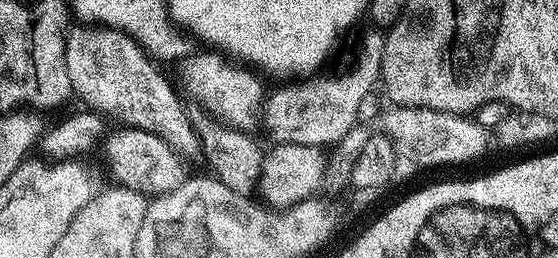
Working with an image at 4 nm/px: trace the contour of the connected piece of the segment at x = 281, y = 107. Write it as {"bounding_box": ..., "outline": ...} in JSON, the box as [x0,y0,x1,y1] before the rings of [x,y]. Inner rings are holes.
{"bounding_box":[269,28,386,148],"outline":[[[378,28],[370,29],[372,30],[358,42],[358,55],[355,56],[350,70],[343,74],[318,72],[313,76],[279,85],[282,87],[273,91],[274,110],[270,110],[270,114],[274,114],[274,122],[270,122],[269,133],[274,137],[275,143],[293,142],[298,138],[298,145],[323,148],[322,146],[330,146],[349,136],[350,129],[358,122],[360,100],[372,93],[382,77],[386,34]]]}

